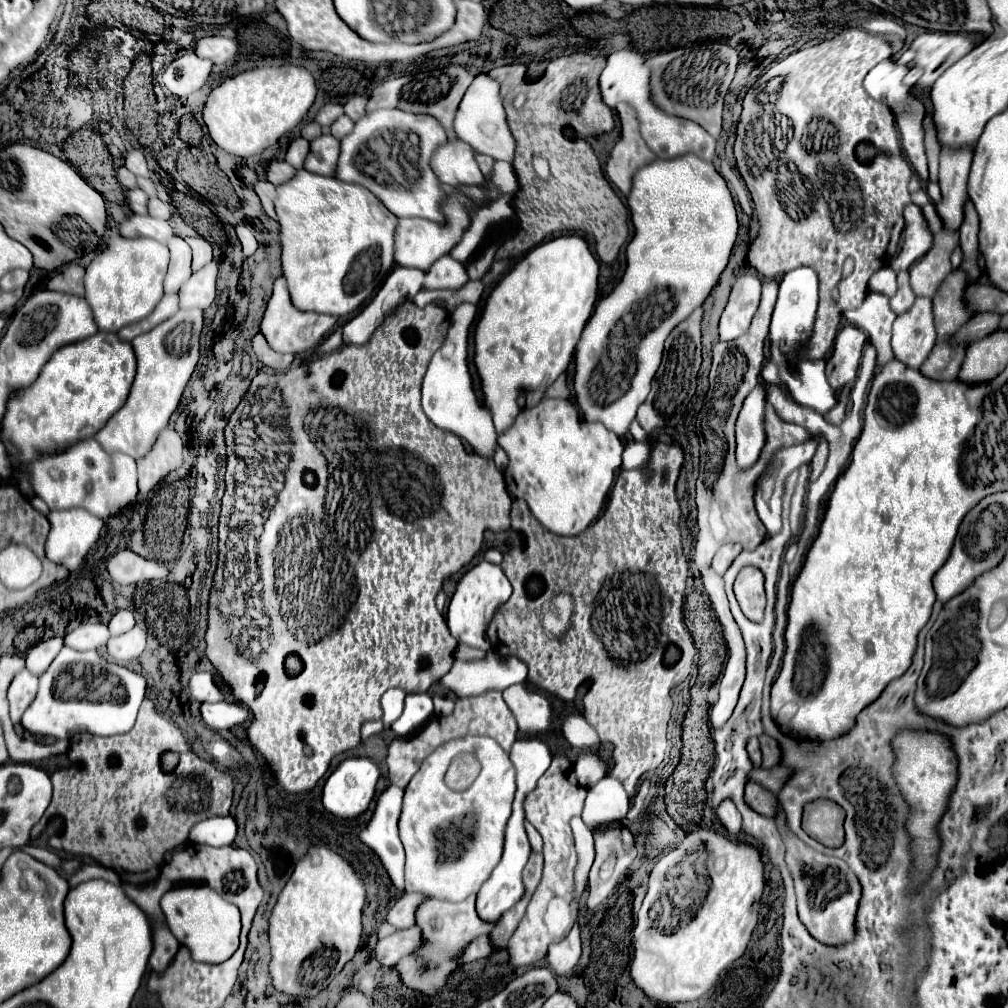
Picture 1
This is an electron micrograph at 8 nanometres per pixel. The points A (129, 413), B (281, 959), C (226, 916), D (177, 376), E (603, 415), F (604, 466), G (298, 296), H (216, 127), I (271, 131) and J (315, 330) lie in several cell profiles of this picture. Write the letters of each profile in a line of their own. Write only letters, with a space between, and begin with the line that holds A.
A D
B
C
E
F
G
H I
J

